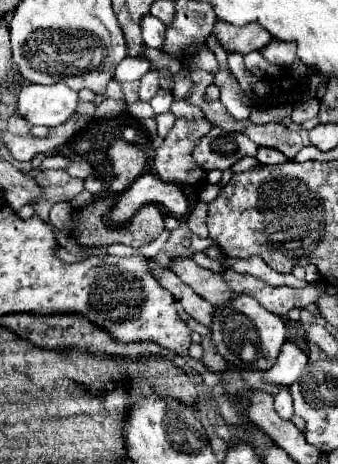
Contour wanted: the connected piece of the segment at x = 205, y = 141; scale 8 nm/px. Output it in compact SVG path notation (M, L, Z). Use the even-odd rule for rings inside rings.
M214 126L206 136L202 136L202 140L198 140L192 158L206 172L214 168L226 170L234 166L242 156L256 156L256 150L258 146L244 134L226 132Z

